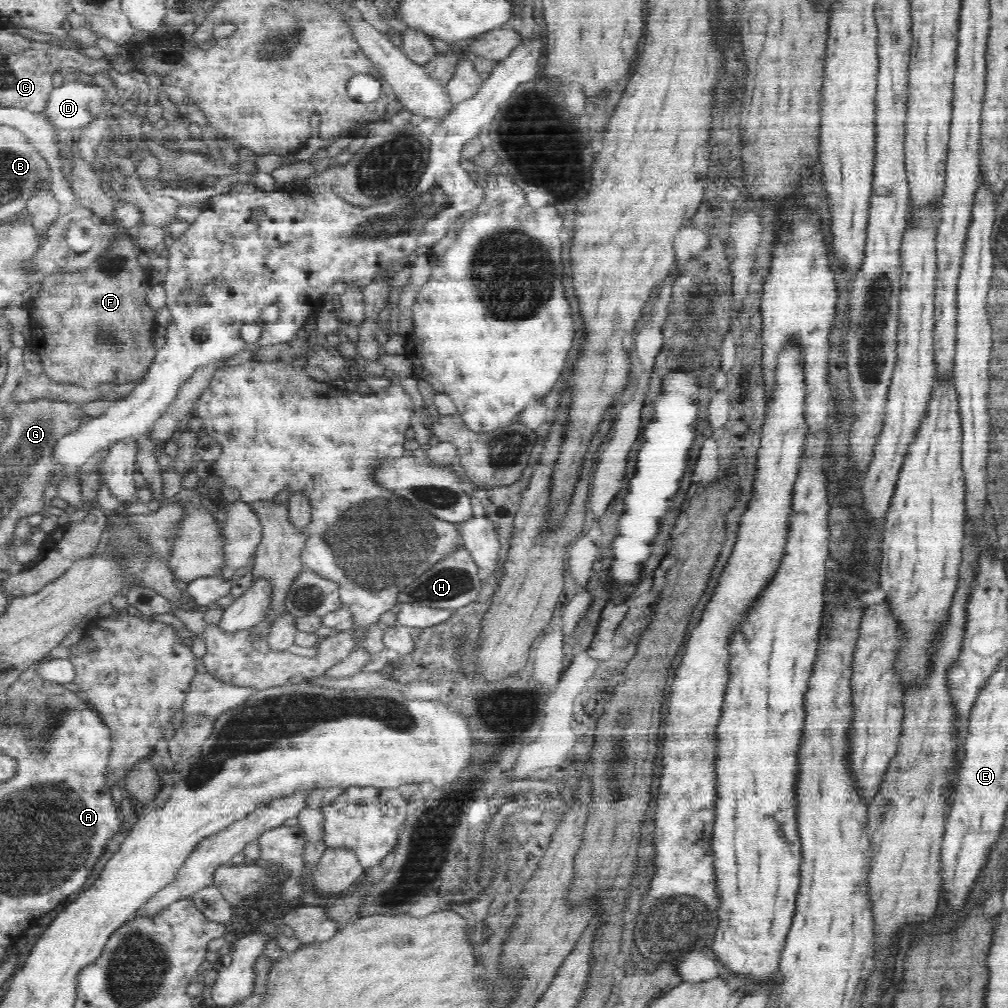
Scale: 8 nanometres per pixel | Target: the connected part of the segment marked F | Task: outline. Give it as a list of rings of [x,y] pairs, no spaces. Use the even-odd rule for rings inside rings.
[[[131,233],[120,235],[117,241],[110,246],[110,248],[92,264],[90,268],[86,270],[79,270],[73,273],[58,273],[49,276],[45,281],[42,281],[42,292],[34,297],[30,310],[30,318],[33,323],[33,335],[31,338],[31,344],[33,345],[34,352],[38,354],[41,359],[42,367],[44,368],[45,376],[54,381],[60,381],[60,383],[74,383],[82,386],[96,386],[96,384],[112,381],[116,379],[116,383],[124,384],[134,381],[139,376],[145,376],[149,371],[149,367],[152,365],[153,356],[155,354],[155,345],[152,340],[152,333],[156,326],[156,317],[154,309],[152,309],[148,303],[146,303],[146,287],[149,286],[148,277],[140,265],[137,263],[137,257],[141,254],[140,249],[135,248],[135,244],[132,239]]]

